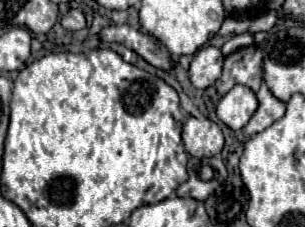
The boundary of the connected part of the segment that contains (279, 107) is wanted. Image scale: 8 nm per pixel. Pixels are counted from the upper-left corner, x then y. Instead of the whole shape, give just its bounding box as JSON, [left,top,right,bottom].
[245,83,285,135]

